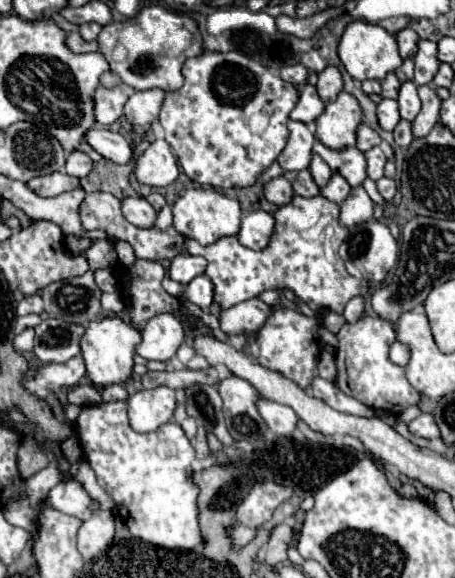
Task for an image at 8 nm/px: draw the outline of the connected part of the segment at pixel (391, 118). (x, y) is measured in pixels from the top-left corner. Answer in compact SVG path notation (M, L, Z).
M383 99L383 101L377 105L377 119L379 119L379 125L381 125L383 129L393 131L395 125L401 121L397 101L393 101L393 99Z

